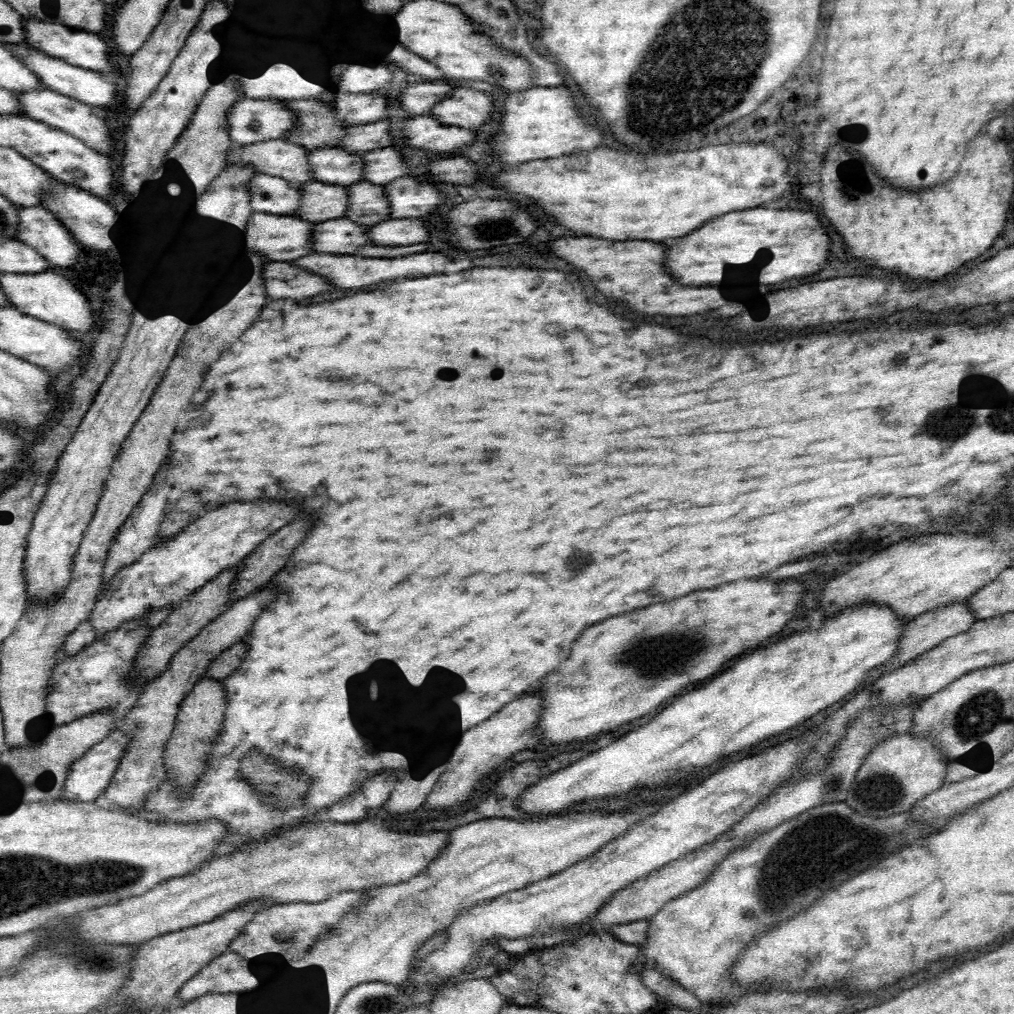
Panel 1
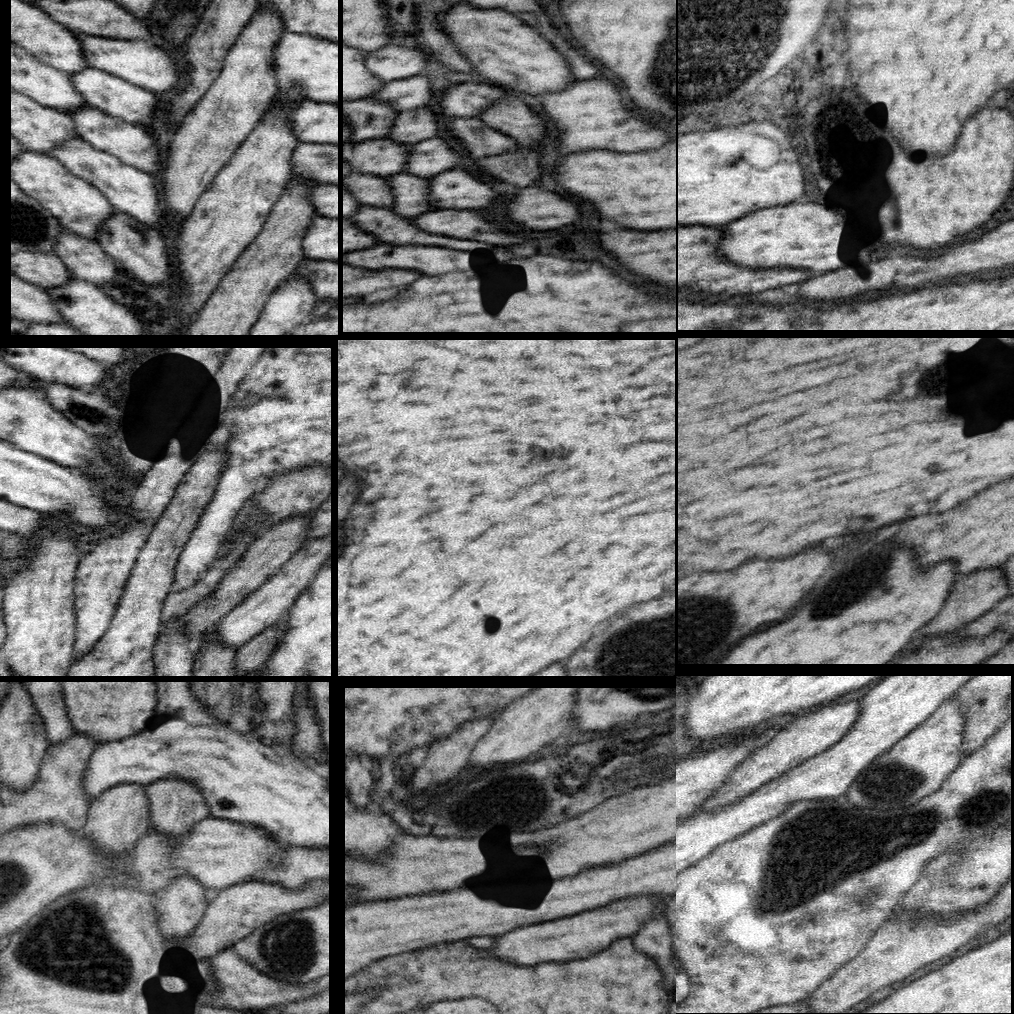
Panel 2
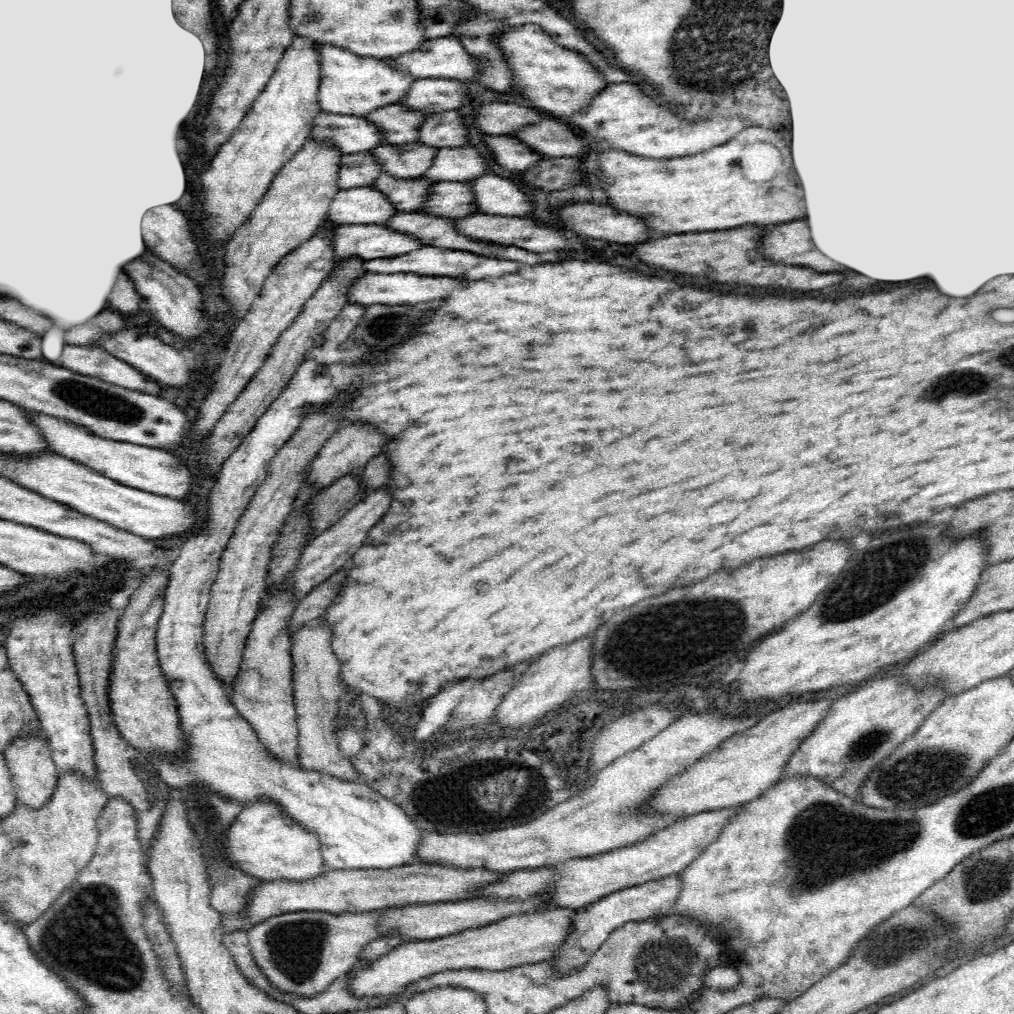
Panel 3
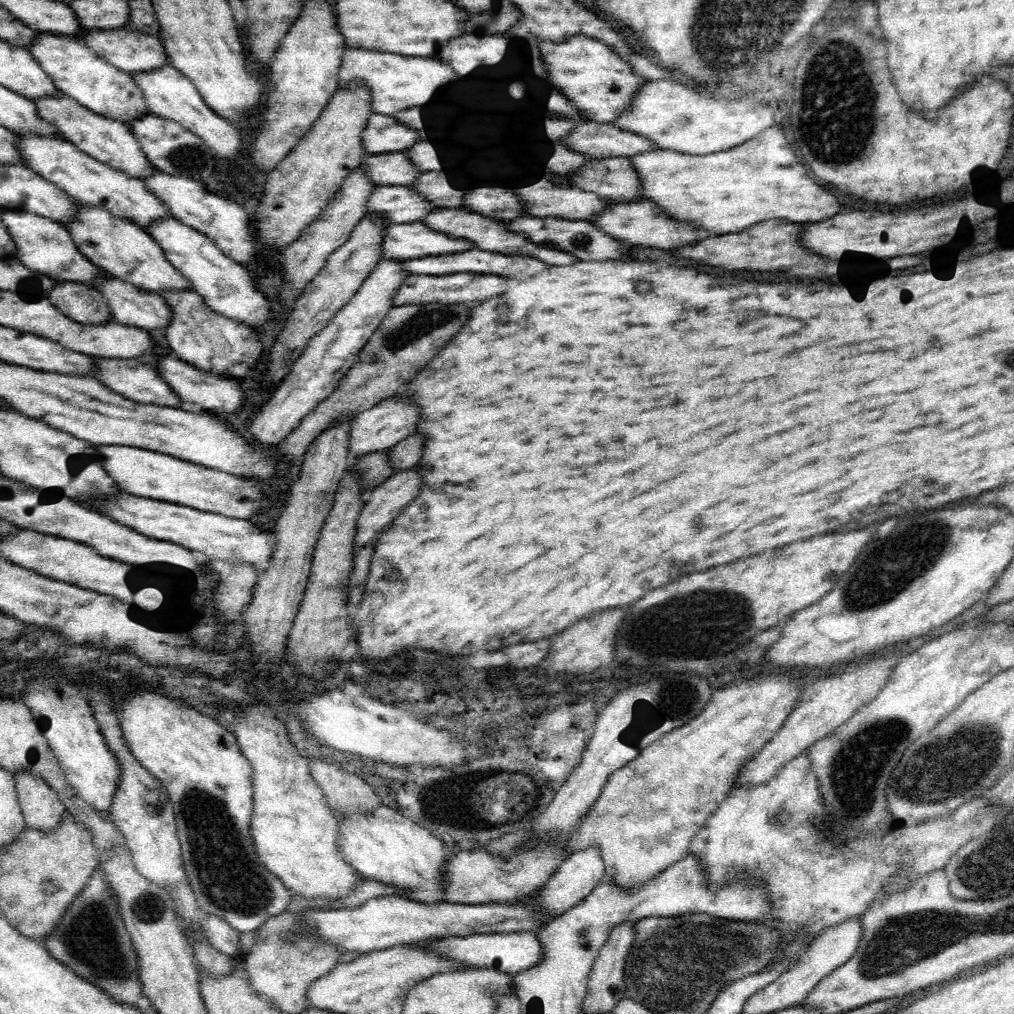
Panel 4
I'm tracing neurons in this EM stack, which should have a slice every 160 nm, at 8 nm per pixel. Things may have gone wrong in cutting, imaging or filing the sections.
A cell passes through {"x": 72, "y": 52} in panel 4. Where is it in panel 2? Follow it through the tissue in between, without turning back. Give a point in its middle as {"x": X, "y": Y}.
{"x": 52, "y": 44}

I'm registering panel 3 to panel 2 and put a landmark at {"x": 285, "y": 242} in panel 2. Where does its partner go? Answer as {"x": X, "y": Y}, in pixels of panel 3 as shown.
{"x": 275, "y": 246}

